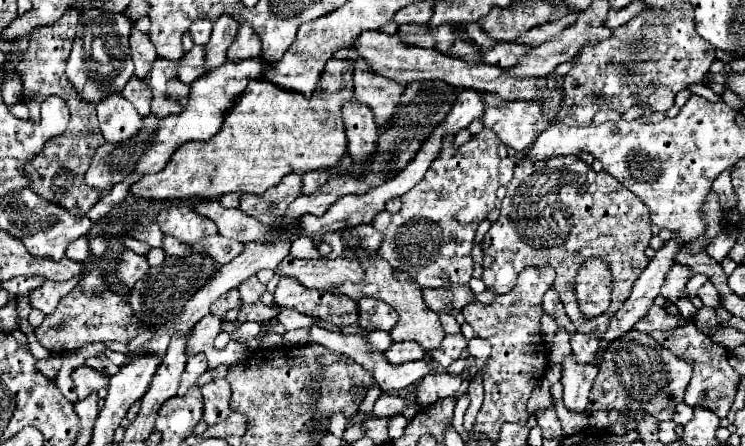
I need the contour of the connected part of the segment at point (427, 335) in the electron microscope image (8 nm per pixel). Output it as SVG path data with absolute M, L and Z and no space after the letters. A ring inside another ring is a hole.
M345 228L341 232L341 238L347 238L347 246L355 252L357 260L361 262L361 268L365 270L365 278L359 282L359 284L351 284L351 282L345 282L341 286L337 286L337 290L331 290L335 294L345 294L345 296L351 296L355 302L361 298L361 296L373 296L373 298L379 298L383 302L387 302L389 306L393 306L399 314L399 322L397 326L391 330L391 338L395 342L401 342L401 340L415 340L419 342L427 352L435 350L441 340L445 338L445 332L443 332L443 326L439 322L439 314L433 314L433 310L429 310L425 306L425 300L421 298L421 286L417 286L415 282L405 282L405 280L397 280L395 278L395 268L389 266L389 262L385 262L379 254L371 256L367 254L367 250L363 250L359 246L359 238L355 234L351 234L351 228Z

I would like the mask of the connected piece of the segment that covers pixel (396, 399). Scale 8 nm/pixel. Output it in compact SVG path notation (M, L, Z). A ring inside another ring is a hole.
M381 394L379 400L375 402L375 416L395 416L395 414L403 414L407 420L411 420L415 414L419 412L417 404L409 404L405 396L401 394Z

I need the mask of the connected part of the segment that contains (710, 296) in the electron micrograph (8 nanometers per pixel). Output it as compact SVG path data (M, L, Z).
M705 282L705 284L697 290L697 296L701 298L701 302L703 302L705 306L713 306L713 308L719 306L719 292L715 290L715 286L713 286L711 282Z

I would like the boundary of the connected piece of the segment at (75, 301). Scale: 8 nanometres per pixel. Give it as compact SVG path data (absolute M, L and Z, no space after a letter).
M93 270L85 274L81 282L65 298L61 298L55 314L45 316L43 324L35 328L35 336L47 350L69 352L89 342L125 342L127 344L135 336L143 334L145 330L147 326L139 324L137 318L133 316L127 296L113 294L103 282L101 272Z

